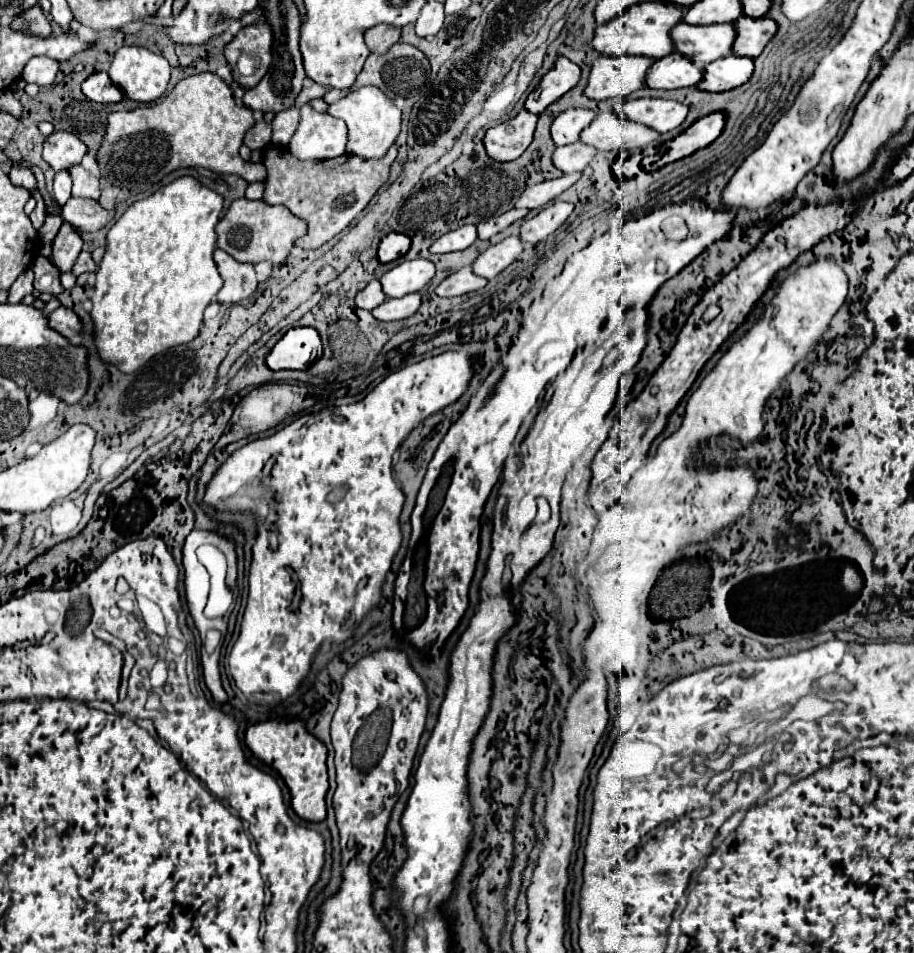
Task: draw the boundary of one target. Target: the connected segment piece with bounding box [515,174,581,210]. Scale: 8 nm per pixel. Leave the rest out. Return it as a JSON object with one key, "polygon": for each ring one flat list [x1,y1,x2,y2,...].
{"polygon":[[567,174,555,180,545,180,533,186,527,186,525,192,521,192,521,196,515,202,515,208,527,208,527,210,535,210,535,208,543,208,549,202,553,202,561,192,565,192,569,186,573,186,579,180,581,174]]}

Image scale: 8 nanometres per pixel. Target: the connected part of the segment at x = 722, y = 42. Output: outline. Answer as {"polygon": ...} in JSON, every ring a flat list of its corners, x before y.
{"polygon":[[677,24,673,26,673,44,677,46,675,52,683,54,691,62,697,62,697,66,707,66,709,62,717,58,725,58,733,50,733,38,735,28,733,24,711,24,711,26,691,26,691,24]]}

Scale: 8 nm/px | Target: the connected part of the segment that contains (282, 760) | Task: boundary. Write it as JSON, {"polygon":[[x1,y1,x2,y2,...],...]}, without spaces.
{"polygon":[[275,718,249,726,245,742,261,762,273,766,281,774,281,778,291,790,291,806,297,812,297,816,309,822,323,822,325,794,329,790,329,784,327,784,327,766,325,766,327,748,321,744,321,740,311,736,301,720]]}

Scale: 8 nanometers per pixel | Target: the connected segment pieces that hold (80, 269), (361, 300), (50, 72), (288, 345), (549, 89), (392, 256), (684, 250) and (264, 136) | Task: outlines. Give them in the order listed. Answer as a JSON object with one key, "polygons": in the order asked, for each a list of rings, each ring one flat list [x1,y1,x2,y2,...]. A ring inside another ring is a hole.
{"polygons":[[[81,252,71,272,73,272,75,276,81,276,83,272,95,272,95,270,97,270,97,264,91,260,91,254,89,254,89,252]],[[373,280,369,282,355,298,355,306,357,308,363,308,363,310,373,310,375,306,379,306,381,302,385,302,385,294,381,290,381,284,379,280]],[[37,56,27,62,21,78,27,84,37,84,39,88,45,88,53,84,57,72,59,72,59,62,53,62,51,58,45,58,45,56]],[[291,328,267,354,267,366,271,370,307,370,321,354,321,338,313,328]],[[561,56,555,66,541,78,539,86,527,96,525,110,529,110,531,114,541,114,549,104,553,104,577,84,579,74,579,66]],[[391,232,387,234,381,244,379,244,379,250,377,250,377,258,379,262,391,262,391,260,397,260,401,256,407,254,411,246,411,240,405,236,405,234,397,234,397,232]],[[693,198,693,200,679,202,679,204,667,204,663,208,649,212,647,216,643,216,639,220,625,222,621,226,621,246,619,246,621,248,619,274,617,274,619,284,621,284,619,302,625,308,647,306,665,280,679,274,685,264,693,262,693,258,697,258,701,252,705,252,713,242,717,242,719,238,729,234,729,230,733,228,733,220,735,220,735,212,713,210,705,204,701,204,701,200],[669,216,681,216,685,220,685,224,687,224,685,238,671,240,663,232,661,222,665,222,665,218,669,218]],[[257,120,255,126,245,134,245,144,251,150,261,150,265,144,271,142,271,124,265,120]]]}

